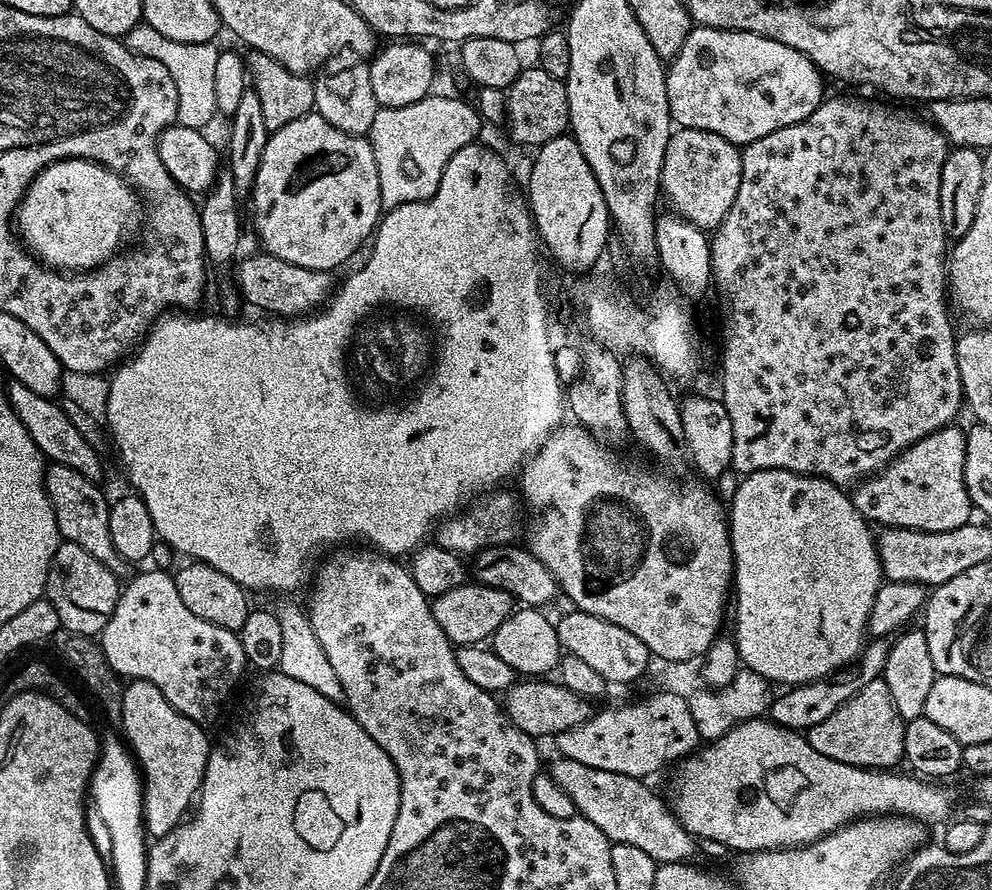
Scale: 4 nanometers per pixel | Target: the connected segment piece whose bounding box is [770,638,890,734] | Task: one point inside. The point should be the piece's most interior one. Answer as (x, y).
(801, 706)

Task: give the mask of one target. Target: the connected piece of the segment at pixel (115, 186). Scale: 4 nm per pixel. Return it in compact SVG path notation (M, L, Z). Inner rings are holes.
M58 160L43 168L20 201L14 228L25 248L42 264L65 272L91 272L111 260L129 243L132 231L142 224L142 201L124 177L92 160Z

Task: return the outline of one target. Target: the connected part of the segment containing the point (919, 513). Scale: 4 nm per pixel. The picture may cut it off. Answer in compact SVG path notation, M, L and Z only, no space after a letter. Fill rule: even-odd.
M962 427L939 428L934 434L914 442L895 460L889 460L885 468L861 480L851 493L852 501L864 519L884 528L913 528L923 532L945 532L961 528L973 519L972 499L966 490L964 467L966 466L966 432Z

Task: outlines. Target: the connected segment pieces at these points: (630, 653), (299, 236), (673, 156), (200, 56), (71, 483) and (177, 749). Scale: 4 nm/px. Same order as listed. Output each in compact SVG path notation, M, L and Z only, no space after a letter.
M571 611L555 621L560 647L567 655L588 663L597 674L602 674L609 686L632 684L647 673L650 653L642 638L634 638L630 630L622 630L622 626L614 626L614 622L606 622L594 614Z
M309 114L298 118L269 135L266 150L262 154L262 162L258 166L256 181L252 183L250 199L252 199L252 216L256 219L256 232L260 235L261 242L264 243L263 251L267 255L282 258L282 262L290 262L294 266L306 266L310 270L318 270L319 272L332 272L336 270L339 264L346 263L363 246L364 239L366 239L366 244L382 219L380 187L378 186L378 162L374 162L372 143L363 136L346 134L342 130L330 126L330 122L326 122L326 118L321 116Z
M677 127L666 142L662 162L660 192L669 200L671 211L686 218L694 226L715 230L724 221L734 197L738 195L738 182L742 182L741 149L718 134L706 130Z
M140 32L136 36L136 44L140 44L137 54L146 58L160 56L158 62L162 66L168 64L166 70L170 70L170 78L174 78L174 86L178 86L178 114L177 121L183 128L207 129L207 124L212 119L217 119L218 113L214 102L214 70L218 63L218 54L221 49L215 43L207 44L204 48L194 48L186 42L174 42L174 38L166 38L155 32Z
M49 463L44 470L44 488L52 500L61 537L74 542L74 546L82 546L86 554L94 554L94 558L98 558L98 562L110 571L123 574L130 564L120 557L118 550L114 550L114 542L110 538L110 500L104 497L100 486L97 481L78 474L78 470L73 470L71 466Z
M133 680L125 687L122 718L122 731L132 743L131 751L142 773L147 835L152 838L165 836L189 815L188 807L191 804L193 807L197 799L210 751L208 736L204 733L207 731L186 718L186 714L174 710L174 706L166 702L162 690L145 680Z

